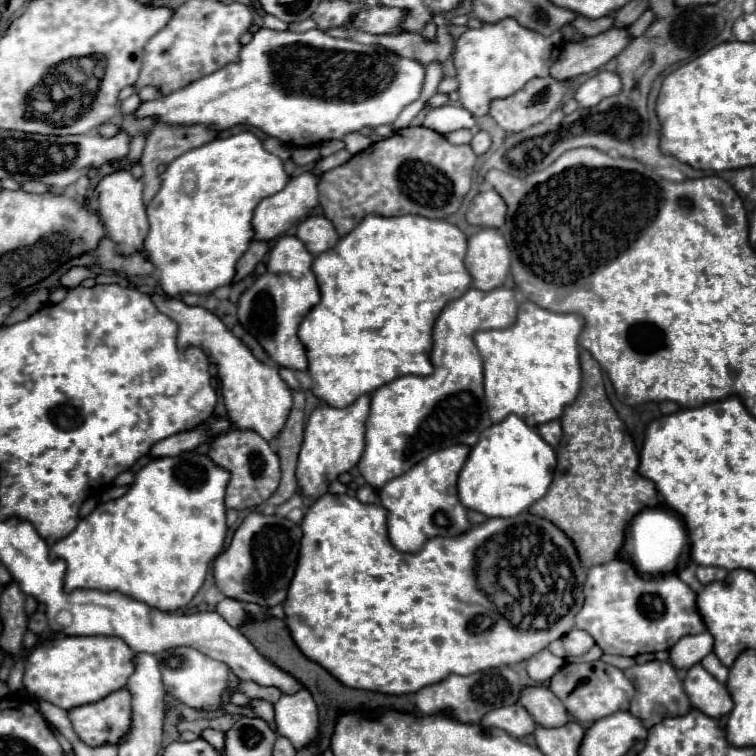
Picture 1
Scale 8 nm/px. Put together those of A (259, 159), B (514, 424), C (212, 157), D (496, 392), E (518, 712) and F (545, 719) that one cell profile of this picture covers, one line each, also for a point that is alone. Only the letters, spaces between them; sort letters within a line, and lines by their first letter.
A C
B
D
E
F

